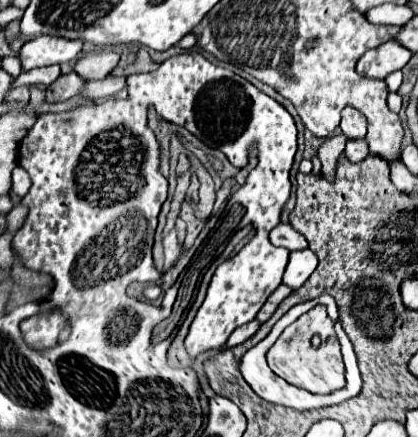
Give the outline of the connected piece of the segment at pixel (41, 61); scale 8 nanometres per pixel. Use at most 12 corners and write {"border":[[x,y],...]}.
{"border":[[38,36],[22,46],[24,72],[74,60],[82,40]]}

